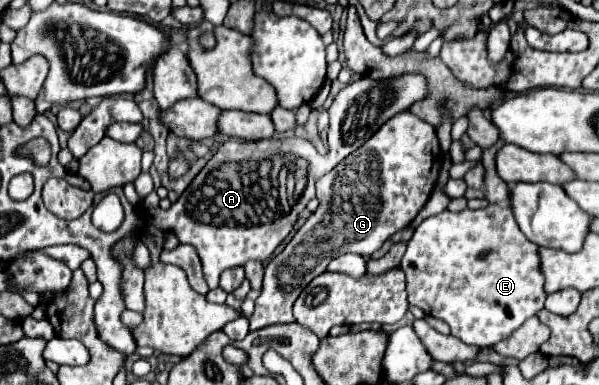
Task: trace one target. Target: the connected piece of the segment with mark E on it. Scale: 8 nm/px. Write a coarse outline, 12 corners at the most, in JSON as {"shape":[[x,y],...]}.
{"shape":[[510,208],[414,230],[408,302],[492,348],[544,310]]}

